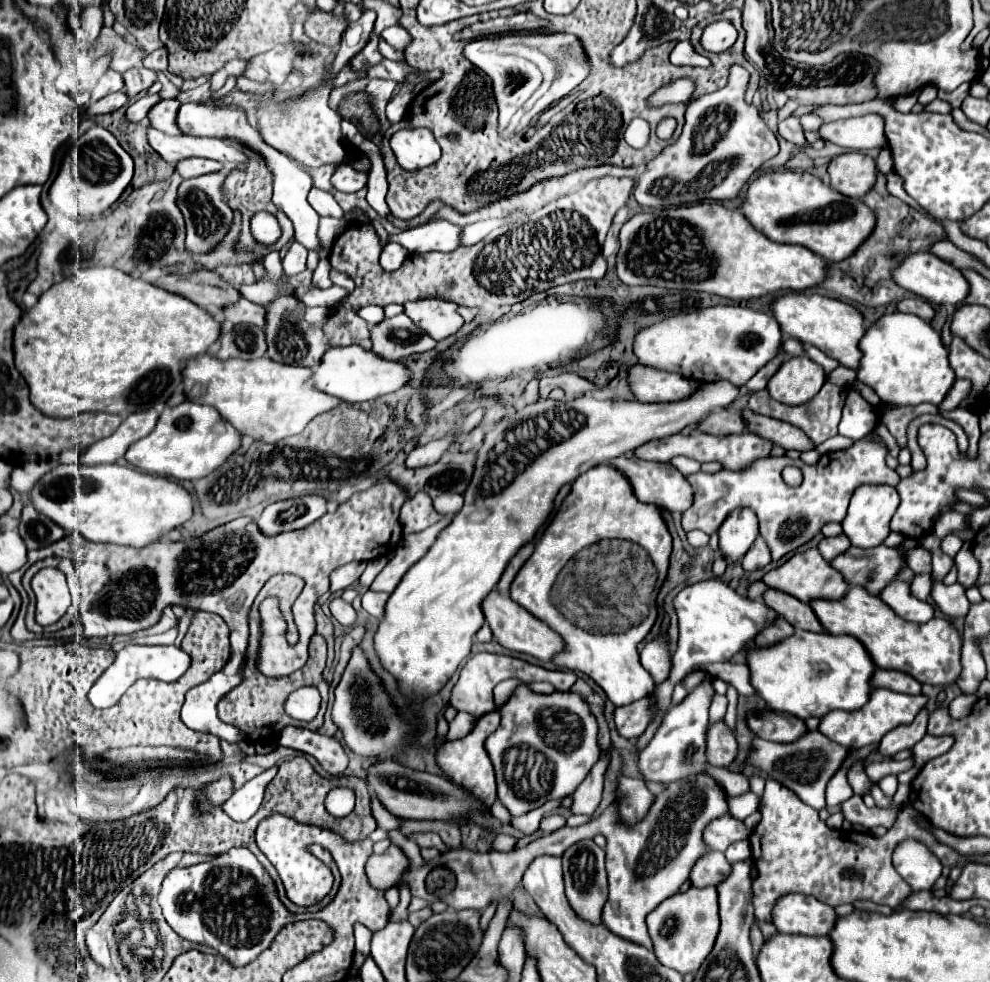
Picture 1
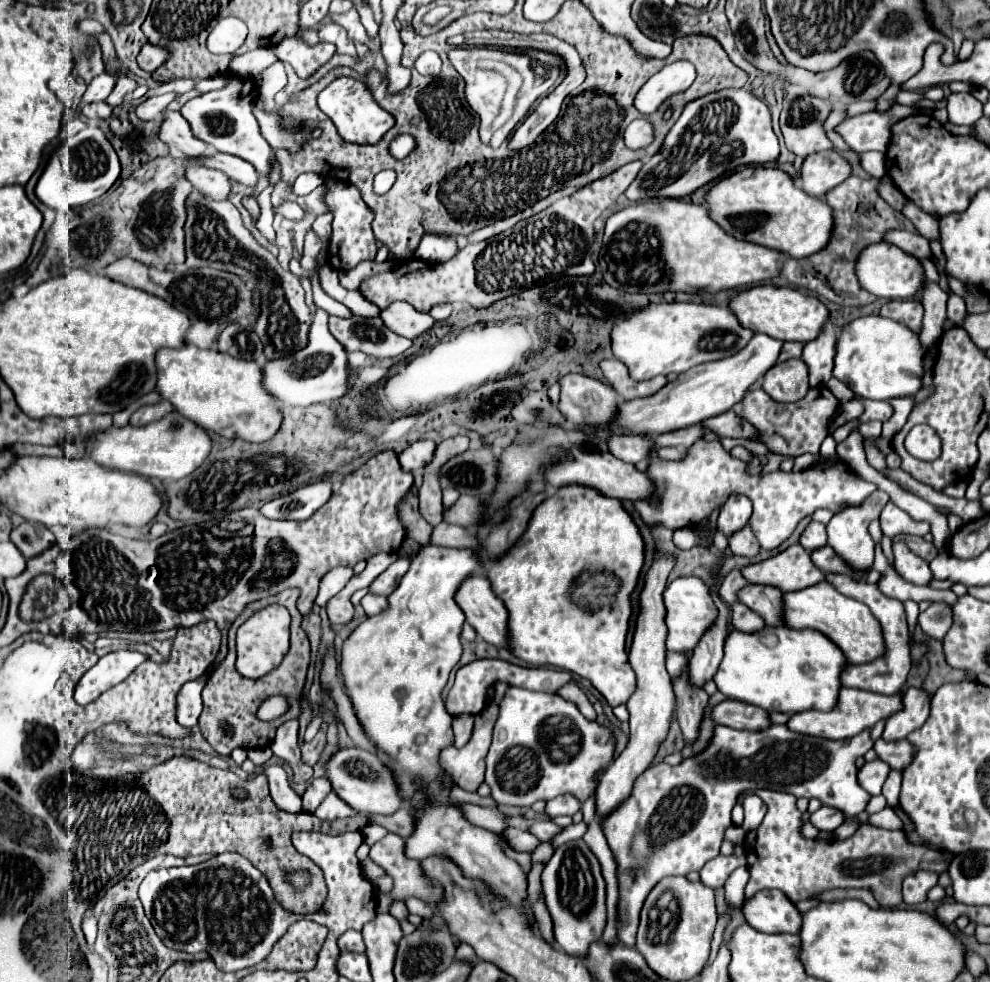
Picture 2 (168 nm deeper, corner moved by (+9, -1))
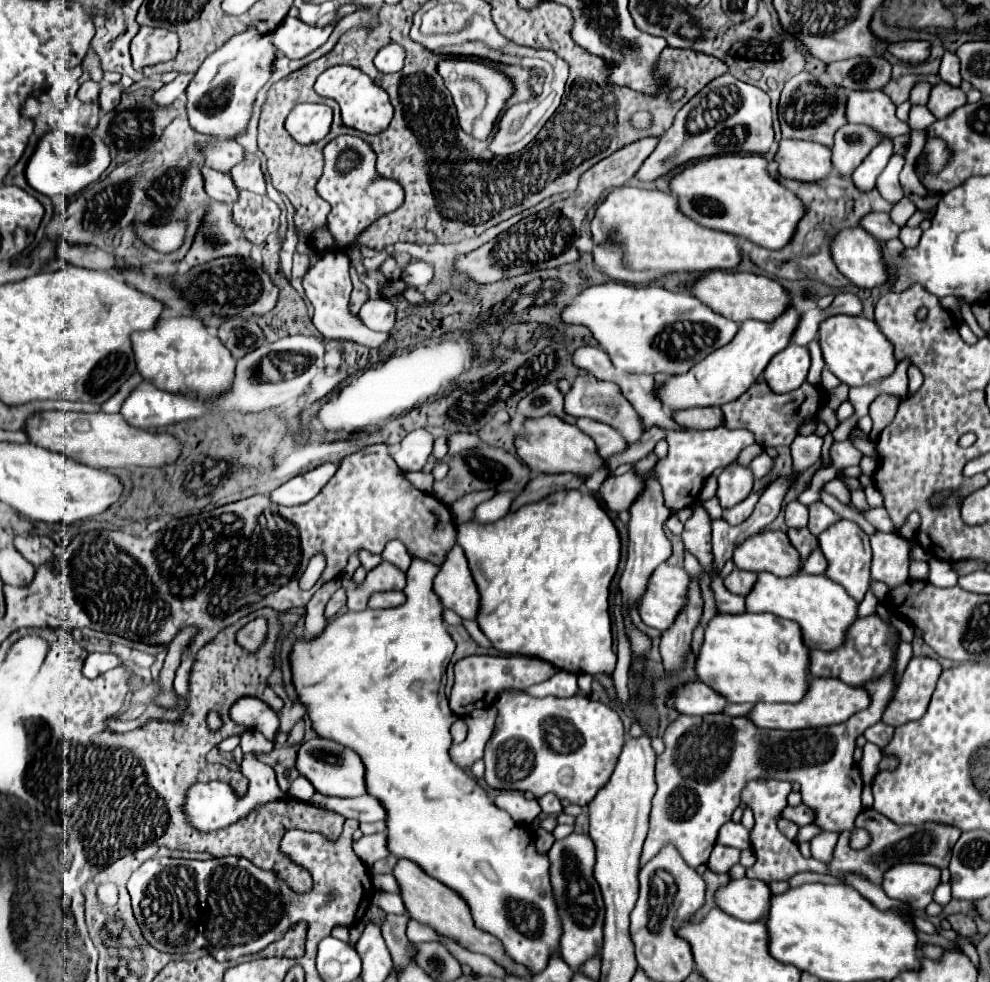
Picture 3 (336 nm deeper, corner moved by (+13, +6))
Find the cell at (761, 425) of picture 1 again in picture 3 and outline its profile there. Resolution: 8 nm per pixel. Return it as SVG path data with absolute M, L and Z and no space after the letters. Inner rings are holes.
M694 407L694 409L684 409L684 411L674 411L672 419L678 425L690 427L690 429L714 429L720 423L720 407Z

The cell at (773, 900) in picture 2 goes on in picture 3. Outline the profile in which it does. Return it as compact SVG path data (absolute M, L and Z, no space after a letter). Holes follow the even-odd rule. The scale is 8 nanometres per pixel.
M730 879L726 885L718 887L714 893L714 903L718 909L740 921L764 921L768 913L770 889L758 879Z

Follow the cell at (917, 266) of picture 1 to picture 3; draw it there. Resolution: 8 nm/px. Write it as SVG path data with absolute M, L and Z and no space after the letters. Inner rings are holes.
M862 227L838 231L830 243L830 257L838 271L858 287L872 289L888 279L878 241Z

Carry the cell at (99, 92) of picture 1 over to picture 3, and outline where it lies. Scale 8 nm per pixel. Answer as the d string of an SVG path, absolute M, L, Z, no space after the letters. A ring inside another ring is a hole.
M86 81L80 89L78 89L78 99L82 103L96 103L98 101L98 91L100 91L100 85L94 83L94 81Z

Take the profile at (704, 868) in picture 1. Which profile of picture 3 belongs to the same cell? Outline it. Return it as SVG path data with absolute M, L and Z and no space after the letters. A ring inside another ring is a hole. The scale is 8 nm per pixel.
M714 845L712 855L708 859L708 867L716 873L728 873L732 865L740 861L740 851L734 847L724 847L724 845Z

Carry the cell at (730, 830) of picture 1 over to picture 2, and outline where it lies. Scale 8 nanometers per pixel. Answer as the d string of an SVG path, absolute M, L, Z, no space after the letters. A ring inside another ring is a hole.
M730 826L726 832L724 832L724 840L732 842L732 844L740 844L744 842L744 828L742 826Z

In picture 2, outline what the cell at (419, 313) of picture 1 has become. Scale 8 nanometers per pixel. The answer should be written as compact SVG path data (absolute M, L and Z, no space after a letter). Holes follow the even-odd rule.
M408 302L390 304L386 310L382 310L380 318L384 320L384 324L390 330L394 330L396 334L400 334L404 338L410 338L410 340L414 340L420 334L428 332L436 324L436 320L430 314L418 312Z

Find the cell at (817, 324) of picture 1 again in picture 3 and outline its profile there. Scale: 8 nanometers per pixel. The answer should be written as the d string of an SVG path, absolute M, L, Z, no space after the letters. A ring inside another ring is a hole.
M710 271L702 275L696 281L686 281L688 291L706 303L714 313L724 315L726 319L732 319L736 323L742 323L746 319L756 319L756 321L774 321L776 317L786 311L790 305L790 297L784 291L780 283L776 283L770 277L764 275L752 275L752 273L732 273L732 271Z

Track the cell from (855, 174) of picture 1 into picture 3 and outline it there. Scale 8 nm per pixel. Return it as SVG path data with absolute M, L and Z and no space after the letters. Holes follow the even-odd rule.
M780 139L774 161L778 163L782 177L790 177L802 183L818 181L832 171L830 149L810 141Z

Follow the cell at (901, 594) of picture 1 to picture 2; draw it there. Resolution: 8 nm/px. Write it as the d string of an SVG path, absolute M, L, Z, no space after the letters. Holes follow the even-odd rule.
M826 574L826 580L838 588L842 594L860 600L862 604L866 604L872 614L878 618L878 622L882 624L882 632L886 638L886 646L888 646L888 654L884 656L884 660L876 660L876 662L868 662L868 664L848 664L846 670L842 672L842 686L846 688L860 688L860 690L870 690L870 692L880 692L880 694L900 694L904 690L906 684L906 676L912 668L910 662L910 654L908 654L908 622L906 622L906 612L904 612L904 604L896 598L890 598L886 594L880 592L878 584L868 584L868 582L856 582L848 576L842 574Z

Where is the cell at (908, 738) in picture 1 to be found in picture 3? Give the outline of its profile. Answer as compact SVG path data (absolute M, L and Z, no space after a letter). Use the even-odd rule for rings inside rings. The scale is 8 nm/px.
M924 655L912 657L898 683L894 699L884 711L882 721L892 727L898 727L902 723L920 719L926 713L940 673L942 667L936 659Z

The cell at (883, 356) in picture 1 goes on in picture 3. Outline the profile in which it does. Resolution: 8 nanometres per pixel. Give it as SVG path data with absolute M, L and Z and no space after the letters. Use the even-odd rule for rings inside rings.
M834 315L820 323L818 343L826 361L826 367L848 387L870 385L888 375L892 375L896 367L896 359L892 357L892 345L876 327L876 321L866 317L850 317L850 315Z

